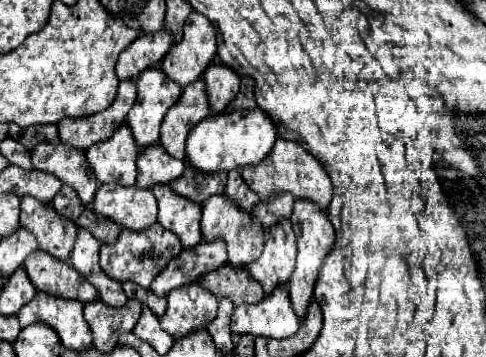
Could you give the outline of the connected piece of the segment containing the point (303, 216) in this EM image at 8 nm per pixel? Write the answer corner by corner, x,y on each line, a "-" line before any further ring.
295,200
291,222
293,222
293,228
297,234
297,264
295,264
295,272
291,274
291,280
289,280
289,296
291,296
297,316
303,318
307,312
307,306
311,302
311,296
313,296
313,286
315,286
315,278
321,268
321,262
323,262
327,250
331,248
331,244
335,242
335,230
333,230
333,224
329,222
327,214
321,208
315,208
315,204
311,204
307,200

